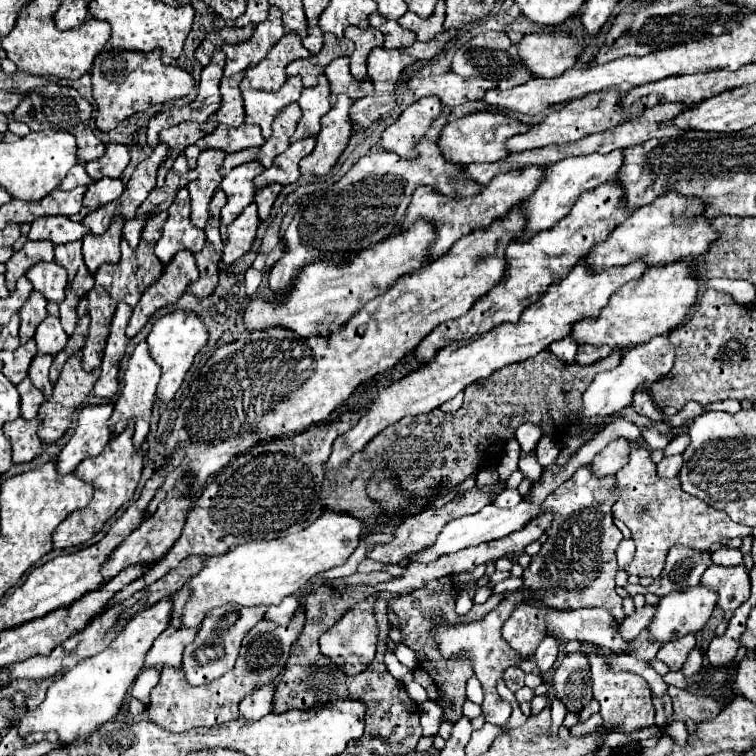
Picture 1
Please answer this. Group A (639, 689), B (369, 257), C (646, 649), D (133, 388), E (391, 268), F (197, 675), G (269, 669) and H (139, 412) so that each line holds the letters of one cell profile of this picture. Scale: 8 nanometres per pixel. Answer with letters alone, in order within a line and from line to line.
A
B E
C
D H
F
G

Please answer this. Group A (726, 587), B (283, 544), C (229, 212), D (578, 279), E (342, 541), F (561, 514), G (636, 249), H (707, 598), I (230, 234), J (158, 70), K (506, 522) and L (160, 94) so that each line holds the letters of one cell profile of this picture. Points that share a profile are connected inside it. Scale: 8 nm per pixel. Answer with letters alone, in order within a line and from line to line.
A
B E
C
D
F
G
H
I
J L
K

